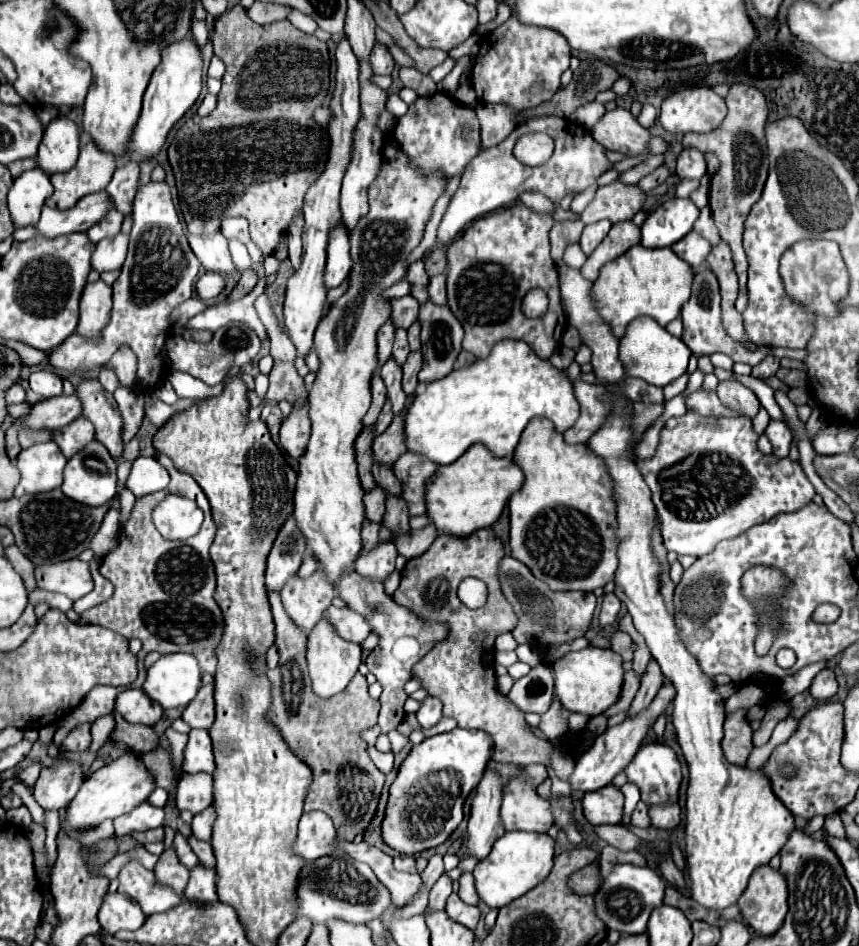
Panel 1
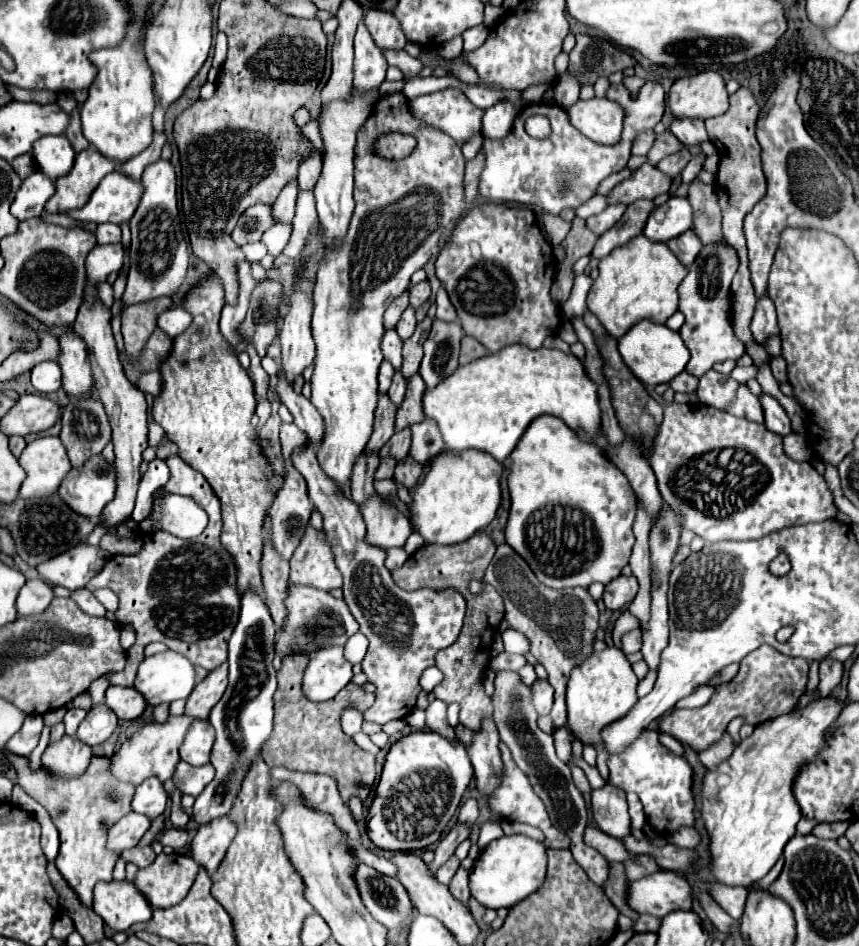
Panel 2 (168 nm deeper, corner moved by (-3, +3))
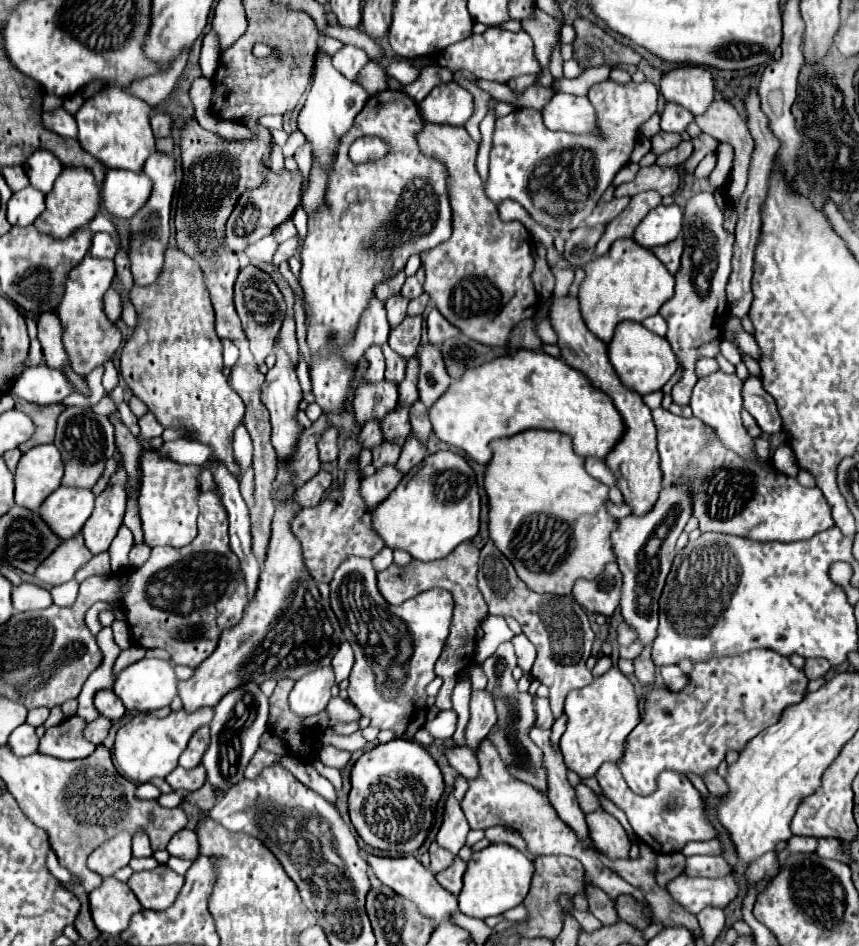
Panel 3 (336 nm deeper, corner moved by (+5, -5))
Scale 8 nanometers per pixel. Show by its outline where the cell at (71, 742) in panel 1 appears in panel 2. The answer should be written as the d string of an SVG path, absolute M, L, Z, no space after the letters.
M98 704L86 714L86 720L78 726L76 736L88 746L96 746L108 740L116 726L118 726L116 714L106 704Z

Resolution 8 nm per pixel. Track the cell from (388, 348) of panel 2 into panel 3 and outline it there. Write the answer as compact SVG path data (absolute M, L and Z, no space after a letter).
M374 300L372 308L364 312L364 320L360 322L356 338L342 349L342 354L346 360L358 362L370 346L382 348L388 342L388 334L390 334L390 324L386 320L384 304Z

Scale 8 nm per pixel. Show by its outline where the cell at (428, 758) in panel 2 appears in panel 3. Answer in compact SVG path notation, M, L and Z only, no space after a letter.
M396 738L364 752L354 764L350 820L368 846L392 854L412 854L424 844L444 792L442 770L430 752L418 742Z

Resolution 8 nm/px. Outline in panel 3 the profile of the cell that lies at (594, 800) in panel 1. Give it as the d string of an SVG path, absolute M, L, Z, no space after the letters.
M596 810L586 814L590 836L608 858L628 858L630 840L622 824L606 810Z

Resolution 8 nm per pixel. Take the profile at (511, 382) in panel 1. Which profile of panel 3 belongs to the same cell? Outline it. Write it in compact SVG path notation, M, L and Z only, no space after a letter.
M518 350L514 356L500 356L478 368L470 368L428 410L434 434L462 450L478 464L492 460L490 442L514 436L526 428L544 428L568 434L574 452L582 458L604 458L624 432L616 408L602 392L588 388L580 372L546 352Z

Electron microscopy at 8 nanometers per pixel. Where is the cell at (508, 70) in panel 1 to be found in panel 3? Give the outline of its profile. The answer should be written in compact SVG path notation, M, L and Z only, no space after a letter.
M488 28L480 36L472 34L466 40L460 40L448 46L448 50L440 54L438 64L452 72L468 70L476 78L484 78L500 84L508 84L512 78L518 78L518 76L540 72L540 64L534 56L534 42L526 32L496 32L494 28Z

